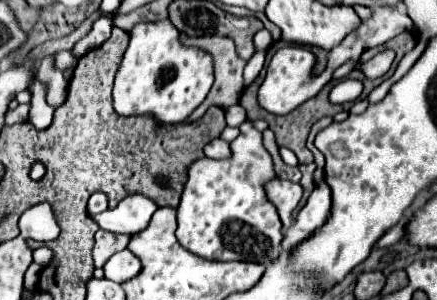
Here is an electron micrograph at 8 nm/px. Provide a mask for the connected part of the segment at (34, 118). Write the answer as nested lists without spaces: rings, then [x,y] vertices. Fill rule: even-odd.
[[[39,79],[33,81],[31,93],[33,93],[33,99],[31,99],[31,109],[29,109],[29,123],[35,129],[47,129],[51,125],[51,121],[53,121],[55,107],[47,105],[45,87],[39,83]]]

